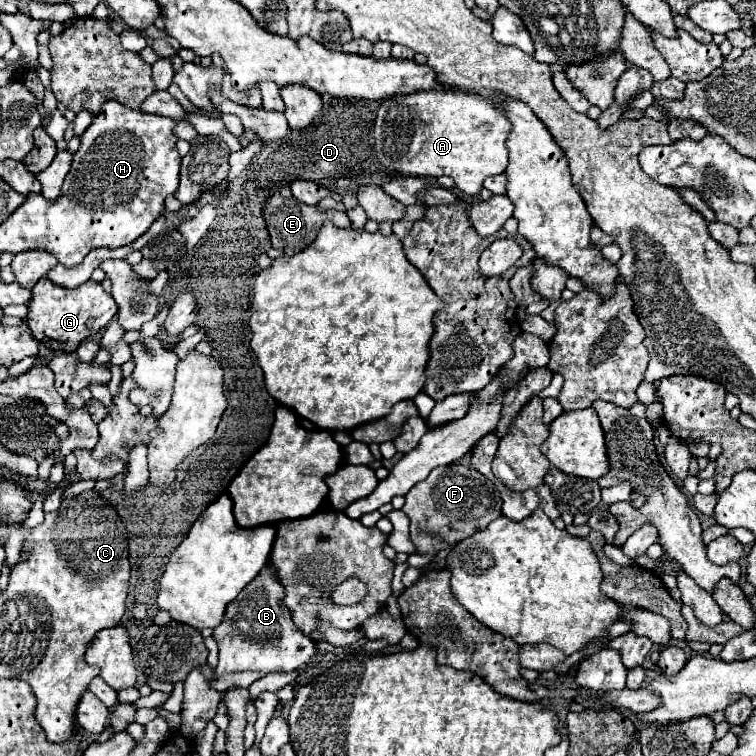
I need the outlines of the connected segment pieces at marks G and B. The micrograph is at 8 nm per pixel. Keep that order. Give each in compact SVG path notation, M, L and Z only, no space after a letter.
M39 279L31 293L33 297L27 305L29 331L37 341L47 341L43 345L59 351L77 351L83 339L89 339L105 329L117 313L117 303L113 301L113 297L103 291L101 283L93 281L87 281L75 289L65 289L49 283L49 279Z
M267 561L245 591L241 591L241 595L229 603L223 623L213 629L213 639L219 645L219 665L215 669L219 677L239 671L295 671L313 661L317 655L315 643L293 623L291 611L283 599L285 587L275 575L271 561Z

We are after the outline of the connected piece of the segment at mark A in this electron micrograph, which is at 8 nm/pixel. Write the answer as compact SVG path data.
M429 89L415 91L409 95L395 95L381 101L381 111L377 113L375 123L375 147L377 159L385 163L391 171L411 175L411 177L441 177L447 175L465 195L477 195L483 187L483 181L491 175L503 173L507 169L507 147L505 137L511 131L509 119L497 111L487 99L477 93L463 89Z

